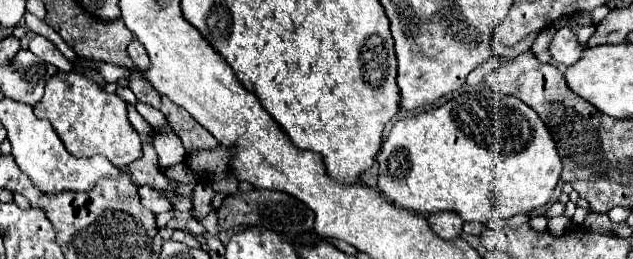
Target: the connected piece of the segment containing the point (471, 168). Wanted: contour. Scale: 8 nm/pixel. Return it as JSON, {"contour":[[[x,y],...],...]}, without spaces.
{"contour":[[[494,89],[462,93],[436,109],[396,121],[376,161],[378,191],[392,205],[414,213],[454,211],[464,221],[476,223],[488,223],[496,217],[508,219],[546,205],[562,171],[556,145],[542,119],[520,99]]]}

